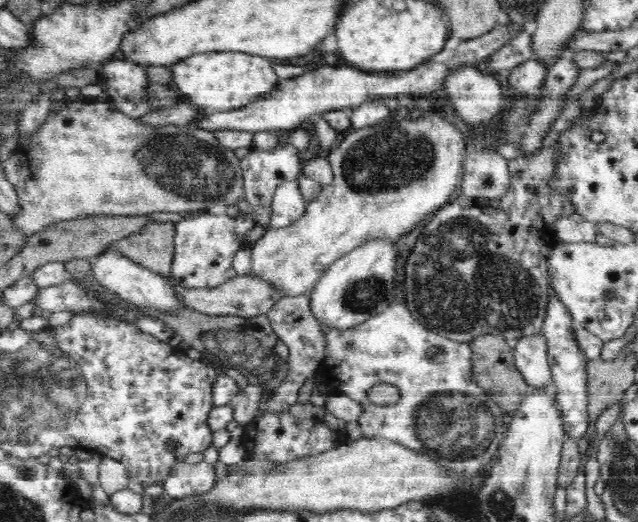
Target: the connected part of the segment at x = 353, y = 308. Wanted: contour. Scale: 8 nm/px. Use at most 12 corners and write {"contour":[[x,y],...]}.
{"contour":[[371,240],[328,266],[313,316],[347,329],[393,304],[397,250]]}

